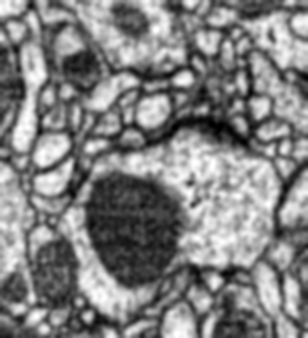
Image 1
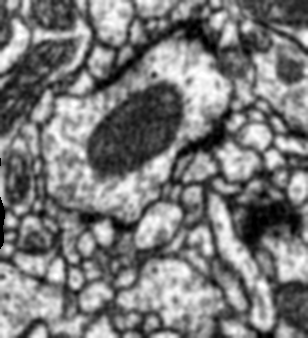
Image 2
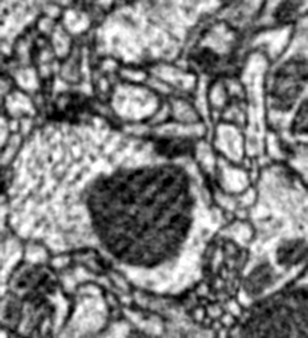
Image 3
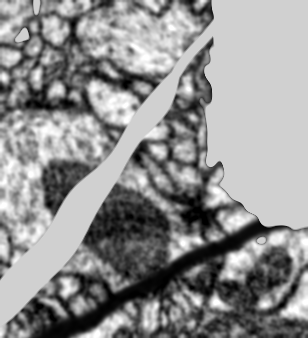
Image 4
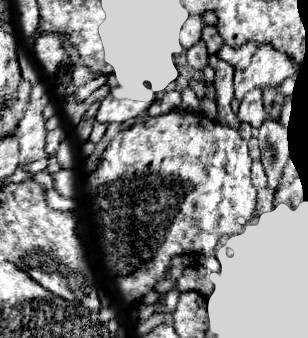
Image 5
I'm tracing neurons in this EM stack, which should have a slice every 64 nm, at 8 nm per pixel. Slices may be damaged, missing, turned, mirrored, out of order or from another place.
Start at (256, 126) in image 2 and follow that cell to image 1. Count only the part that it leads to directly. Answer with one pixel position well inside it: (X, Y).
(56, 181)

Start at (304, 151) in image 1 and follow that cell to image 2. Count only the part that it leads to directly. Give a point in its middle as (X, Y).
(14, 188)

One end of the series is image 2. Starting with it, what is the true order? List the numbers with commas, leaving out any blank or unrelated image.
2, 4, 5, 3, 1

